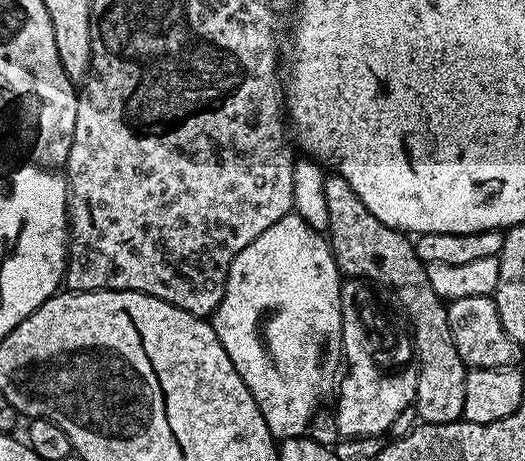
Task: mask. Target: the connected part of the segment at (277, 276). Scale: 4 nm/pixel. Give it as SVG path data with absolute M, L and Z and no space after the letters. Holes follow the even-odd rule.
M297 213L280 217L276 225L264 229L264 233L260 233L260 237L256 237L256 241L252 241L252 245L248 245L232 261L226 278L226 292L212 316L214 332L220 337L232 365L236 365L236 373L240 373L244 385L248 385L275 440L307 434L306 426L318 407L322 342L329 335L338 337L342 334L344 300L341 281L327 236L321 231L314 231ZM256 299L266 301L268 307L276 307L276 319L270 325L270 339L256 339Z

